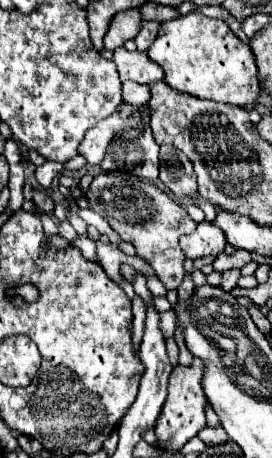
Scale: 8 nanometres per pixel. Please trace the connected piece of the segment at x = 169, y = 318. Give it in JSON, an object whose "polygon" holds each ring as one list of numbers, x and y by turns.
{"polygon":[[172,311,160,313,160,331,164,333,164,339,174,337,174,329,176,329,176,315]]}

